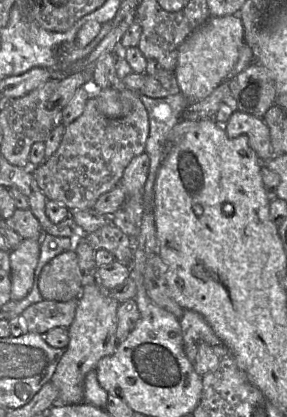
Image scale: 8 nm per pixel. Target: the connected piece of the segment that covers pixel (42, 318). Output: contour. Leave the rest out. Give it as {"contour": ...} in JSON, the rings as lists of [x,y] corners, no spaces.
{"contour":[[[78,299],[67,302],[42,300],[26,308],[21,316],[29,332],[44,335],[55,327],[68,328],[74,321]]]}

